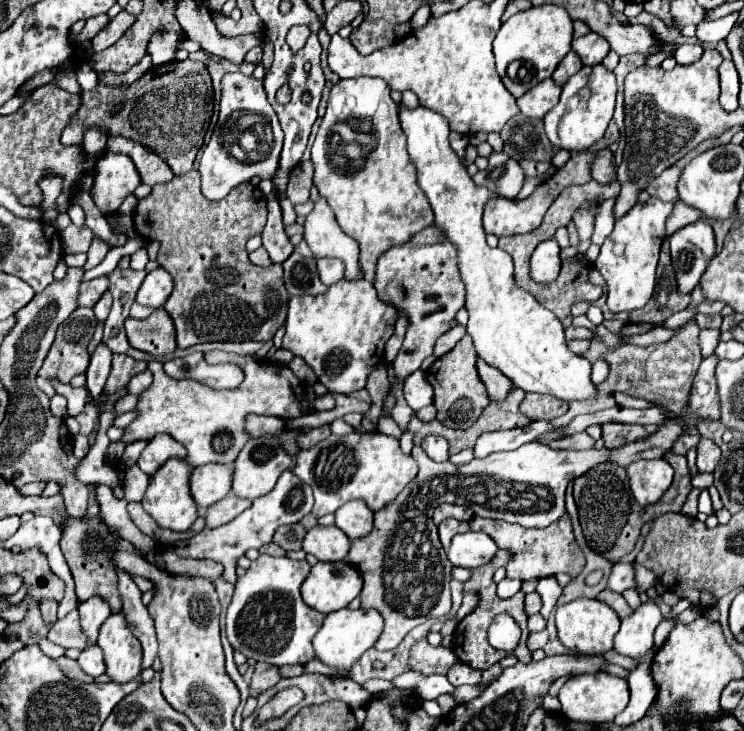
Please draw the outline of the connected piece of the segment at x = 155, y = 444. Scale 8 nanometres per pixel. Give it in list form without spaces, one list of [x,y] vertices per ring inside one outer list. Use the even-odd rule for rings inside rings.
[[[155,435],[147,447],[143,449],[143,453],[139,455],[137,459],[137,465],[143,473],[147,475],[153,475],[155,469],[159,469],[169,457],[179,457],[179,459],[185,459],[185,449],[183,445],[179,445],[173,437],[169,435]]]

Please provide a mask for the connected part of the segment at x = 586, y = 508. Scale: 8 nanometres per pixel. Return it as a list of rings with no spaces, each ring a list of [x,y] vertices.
[[[671,451],[671,467],[675,469],[671,489],[667,489],[667,493],[655,505],[649,505],[649,507],[637,505],[637,501],[629,493],[625,467],[619,467],[615,463],[597,465],[595,469],[591,469],[589,473],[585,473],[579,479],[579,485],[573,485],[573,497],[575,497],[577,509],[579,509],[579,521],[581,521],[583,533],[587,537],[587,543],[597,553],[607,557],[611,563],[617,563],[623,555],[633,551],[639,531],[645,523],[653,521],[655,517],[659,517],[663,513],[679,513],[681,511],[689,491],[693,489],[687,459],[683,455],[675,455]]]

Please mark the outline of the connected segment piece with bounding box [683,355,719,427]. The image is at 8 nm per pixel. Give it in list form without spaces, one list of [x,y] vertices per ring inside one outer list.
[[[709,355],[699,365],[699,371],[693,381],[691,399],[689,399],[689,411],[683,419],[689,423],[689,427],[695,427],[697,417],[719,419],[719,395],[717,395],[717,383],[715,383],[717,363],[719,359],[715,355]]]

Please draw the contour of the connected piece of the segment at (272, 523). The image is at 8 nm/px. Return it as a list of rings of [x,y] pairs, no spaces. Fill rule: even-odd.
[[[289,469],[279,477],[279,481],[277,481],[277,485],[275,485],[275,489],[271,493],[267,493],[263,497],[257,497],[253,501],[253,505],[249,509],[245,509],[239,517],[235,517],[231,523],[227,523],[223,527],[217,527],[217,529],[205,527],[201,533],[197,533],[195,537],[189,539],[187,547],[177,547],[175,553],[179,553],[181,557],[217,561],[217,563],[221,563],[225,567],[223,579],[229,581],[229,583],[235,583],[237,581],[235,561],[239,557],[243,557],[247,549],[259,549],[259,547],[271,543],[273,533],[275,533],[277,527],[301,521],[307,513],[311,513],[311,507],[313,507],[311,487],[307,483],[303,483],[301,479],[297,479],[293,475],[293,471]]]

